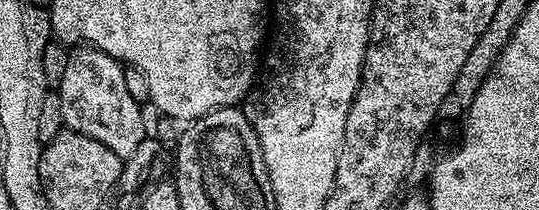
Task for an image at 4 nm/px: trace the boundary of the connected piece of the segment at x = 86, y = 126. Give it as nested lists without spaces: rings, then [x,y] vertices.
[[[76,45],[68,52],[69,61],[58,88],[62,101],[64,127],[78,131],[94,141],[102,141],[106,149],[127,157],[146,138],[142,104],[134,101],[126,90],[124,67],[119,59],[91,45]]]

